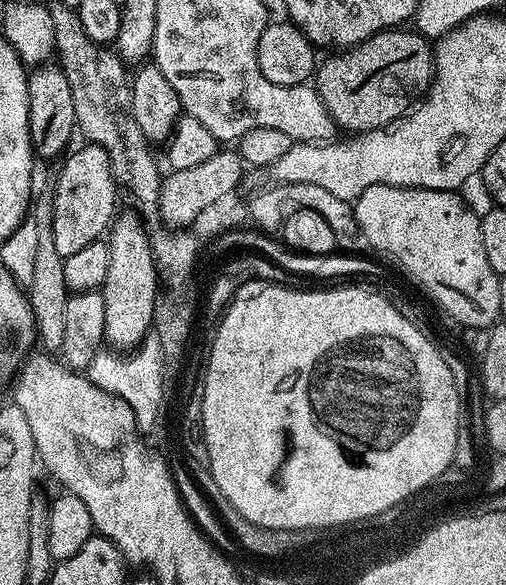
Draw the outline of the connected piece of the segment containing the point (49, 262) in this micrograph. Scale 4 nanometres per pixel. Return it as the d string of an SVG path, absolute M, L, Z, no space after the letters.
M45 194L38 195L31 208L31 218L35 222L38 231L39 243L35 254L34 272L31 274L31 282L27 286L29 304L35 314L37 323L37 338L46 353L60 353L63 346L63 329L67 314L67 302L70 298L67 278L63 278L63 262L65 257L59 254L59 250L53 241L53 197Z

